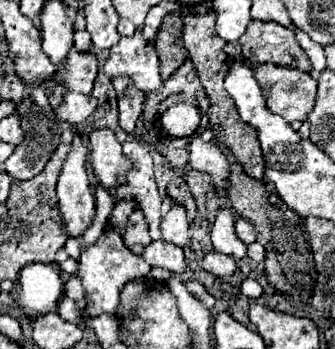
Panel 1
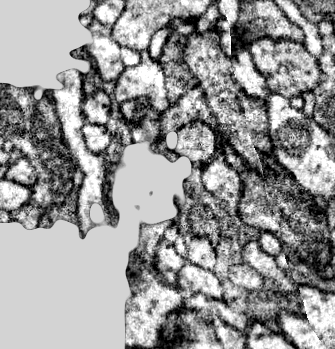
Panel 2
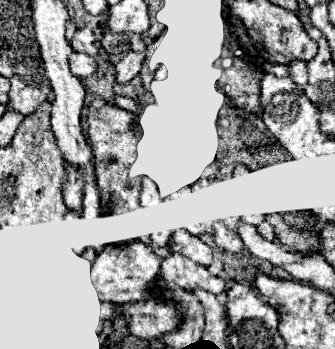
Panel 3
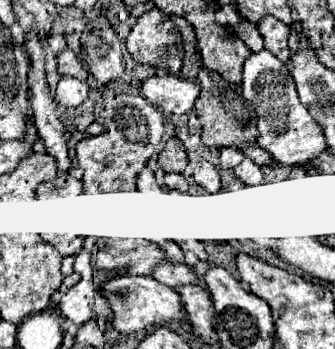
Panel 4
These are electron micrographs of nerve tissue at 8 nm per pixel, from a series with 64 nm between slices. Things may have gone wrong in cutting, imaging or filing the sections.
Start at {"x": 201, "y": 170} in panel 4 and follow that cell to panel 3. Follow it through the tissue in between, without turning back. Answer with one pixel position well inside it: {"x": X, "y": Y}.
{"x": 226, "y": 241}

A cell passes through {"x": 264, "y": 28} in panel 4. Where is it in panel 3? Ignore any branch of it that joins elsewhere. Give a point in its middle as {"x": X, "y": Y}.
{"x": 299, "y": 72}

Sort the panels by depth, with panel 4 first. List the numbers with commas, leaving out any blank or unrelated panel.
4, 3, 2, 1

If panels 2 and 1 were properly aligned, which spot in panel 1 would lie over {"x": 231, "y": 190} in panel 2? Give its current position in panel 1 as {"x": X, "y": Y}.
{"x": 211, "y": 171}

